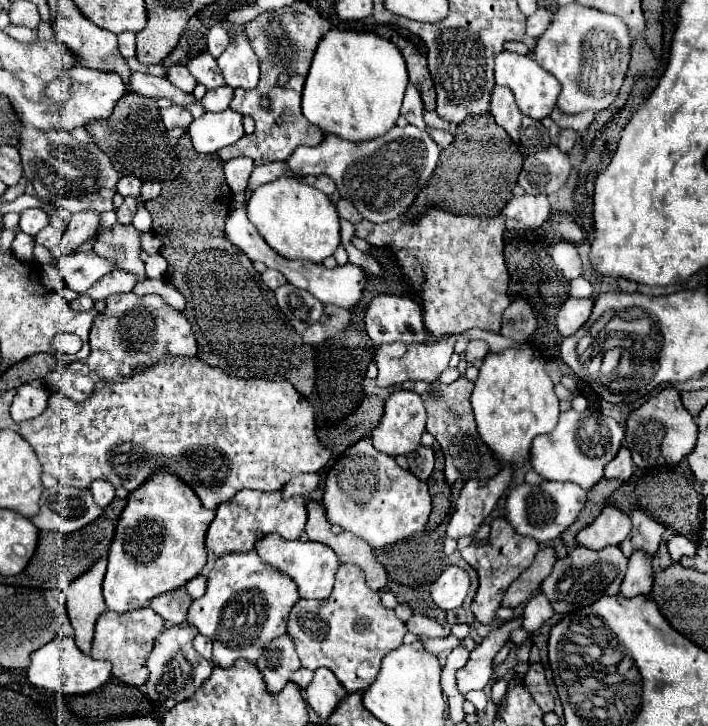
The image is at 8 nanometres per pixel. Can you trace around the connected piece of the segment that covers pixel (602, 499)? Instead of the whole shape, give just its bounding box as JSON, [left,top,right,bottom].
[561,478,623,548]

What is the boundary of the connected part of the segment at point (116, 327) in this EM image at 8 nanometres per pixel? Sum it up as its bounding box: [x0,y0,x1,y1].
[43,294,197,402]

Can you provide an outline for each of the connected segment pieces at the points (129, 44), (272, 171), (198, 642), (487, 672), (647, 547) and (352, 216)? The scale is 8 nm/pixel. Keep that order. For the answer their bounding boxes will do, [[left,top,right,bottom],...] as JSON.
[[119,32,135,58],[247,162,287,190],[193,634,211,660],[457,618,523,694],[621,510,665,558],[337,200,363,226]]

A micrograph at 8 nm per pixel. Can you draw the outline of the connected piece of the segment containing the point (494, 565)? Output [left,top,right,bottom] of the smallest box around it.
[463,518,539,624]

